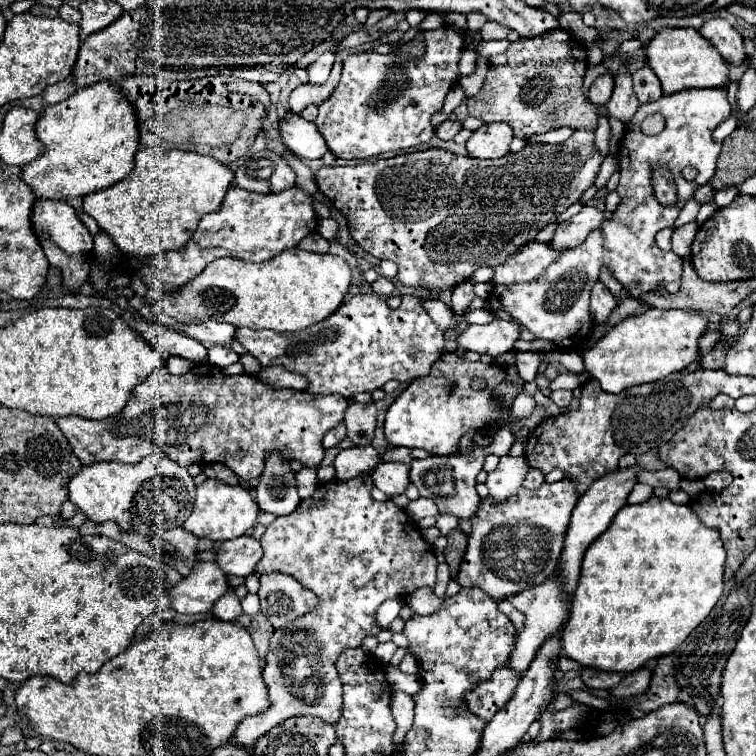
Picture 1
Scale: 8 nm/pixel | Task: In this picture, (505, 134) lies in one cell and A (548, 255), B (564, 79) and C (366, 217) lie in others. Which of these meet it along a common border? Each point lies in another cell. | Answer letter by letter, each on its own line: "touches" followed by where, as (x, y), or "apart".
A: apart
B: touches (506, 121)
C: touches (488, 158)

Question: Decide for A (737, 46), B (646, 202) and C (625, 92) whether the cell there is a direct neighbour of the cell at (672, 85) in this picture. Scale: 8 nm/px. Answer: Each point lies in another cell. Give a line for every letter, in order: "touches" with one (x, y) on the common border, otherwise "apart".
A: touches (713, 46)
B: touches (695, 89)
C: apart

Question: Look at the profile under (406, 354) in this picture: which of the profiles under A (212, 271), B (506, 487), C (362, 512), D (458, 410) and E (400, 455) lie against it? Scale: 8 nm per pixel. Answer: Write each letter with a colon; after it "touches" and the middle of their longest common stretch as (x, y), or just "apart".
A: touches (291, 330)
B: apart
C: apart
D: touches (427, 371)
E: apart

